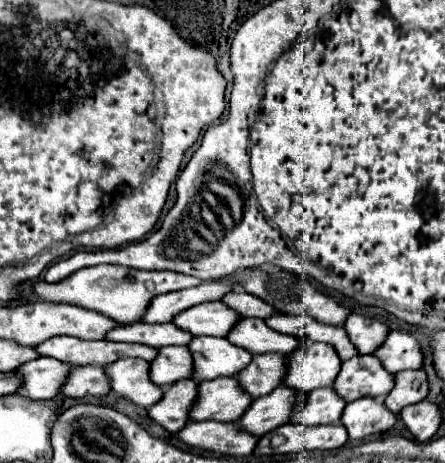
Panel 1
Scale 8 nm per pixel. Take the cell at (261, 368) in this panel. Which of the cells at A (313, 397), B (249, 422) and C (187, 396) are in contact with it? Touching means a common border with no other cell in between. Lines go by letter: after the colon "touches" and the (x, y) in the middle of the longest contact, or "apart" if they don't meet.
A: apart
B: touches (267, 393)
C: apart

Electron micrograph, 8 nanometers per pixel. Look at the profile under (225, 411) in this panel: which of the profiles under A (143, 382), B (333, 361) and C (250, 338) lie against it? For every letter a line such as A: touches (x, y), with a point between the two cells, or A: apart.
A: apart
B: apart
C: apart

